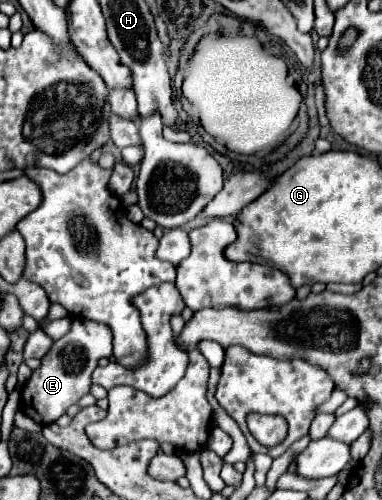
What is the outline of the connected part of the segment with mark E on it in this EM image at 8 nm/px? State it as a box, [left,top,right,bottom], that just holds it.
[20,320,112,424]

